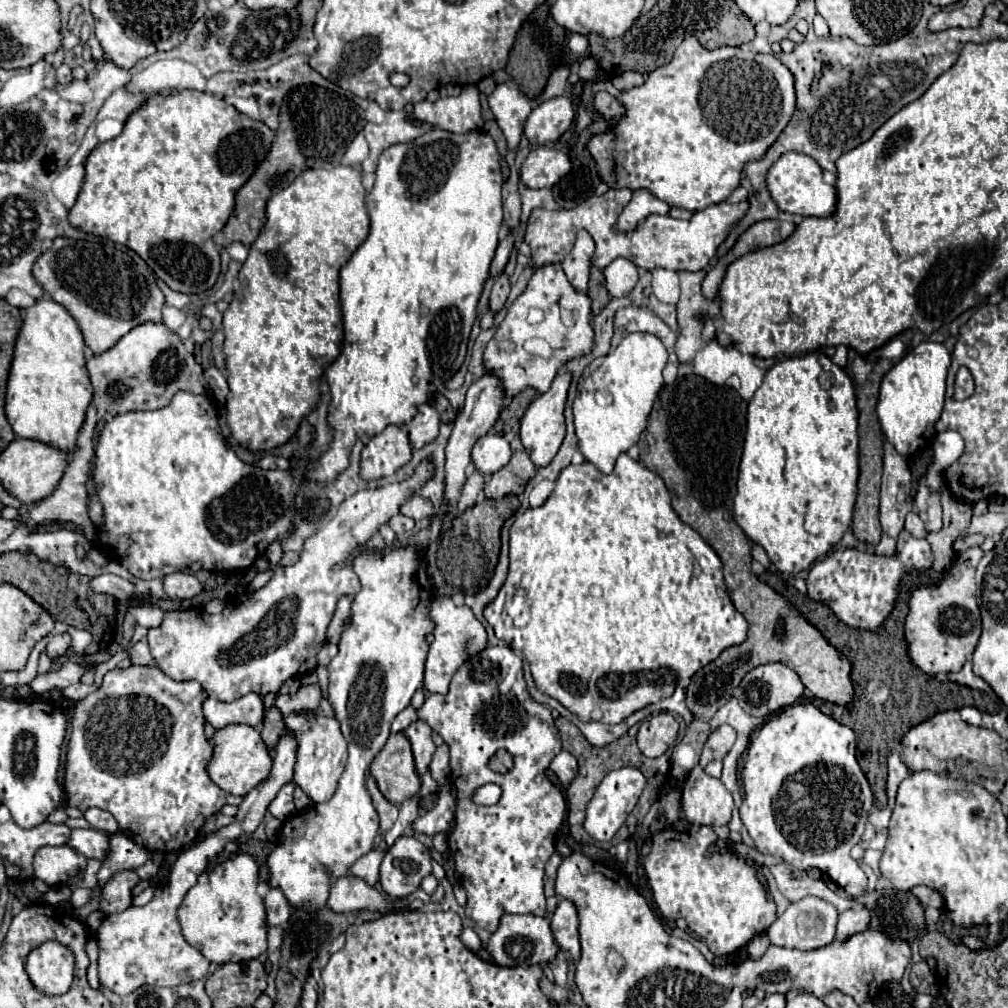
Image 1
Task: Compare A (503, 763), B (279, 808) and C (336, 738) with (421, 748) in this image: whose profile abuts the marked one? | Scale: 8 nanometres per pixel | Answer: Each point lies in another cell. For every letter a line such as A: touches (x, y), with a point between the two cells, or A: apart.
A: apart
B: apart
C: apart

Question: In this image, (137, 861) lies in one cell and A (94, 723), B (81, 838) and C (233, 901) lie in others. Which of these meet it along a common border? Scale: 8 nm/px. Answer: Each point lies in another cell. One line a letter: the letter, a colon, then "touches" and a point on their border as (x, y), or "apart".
A: touches (134, 842)
B: touches (107, 848)
C: apart

